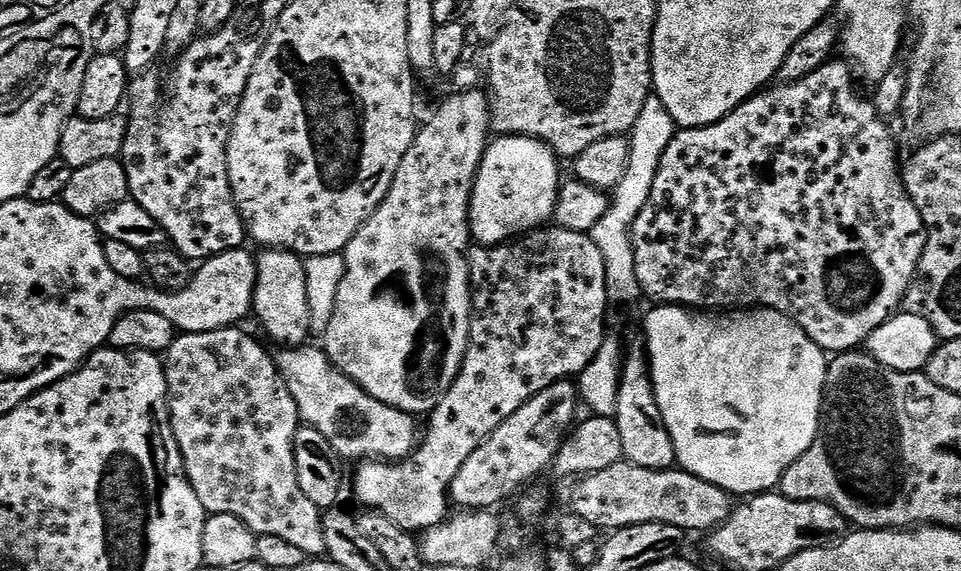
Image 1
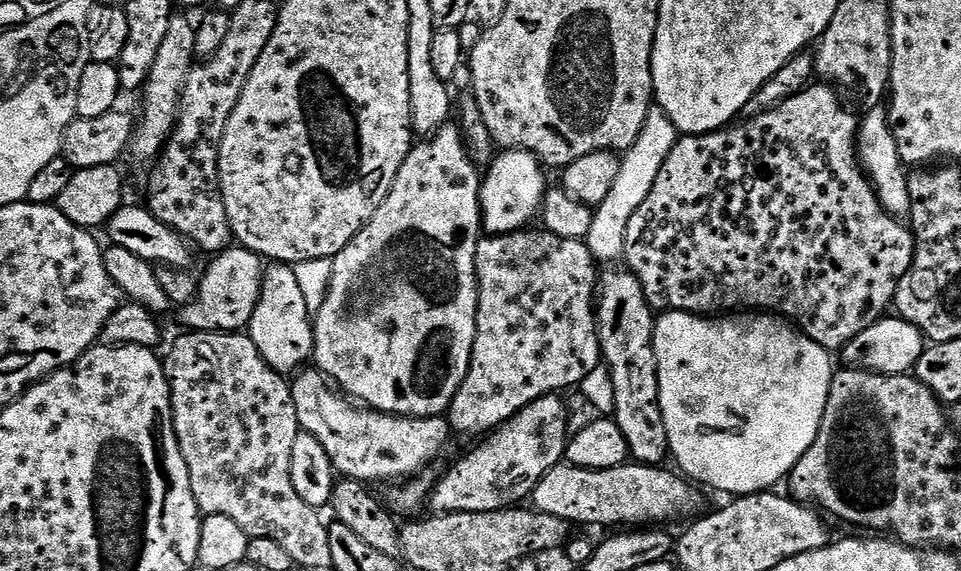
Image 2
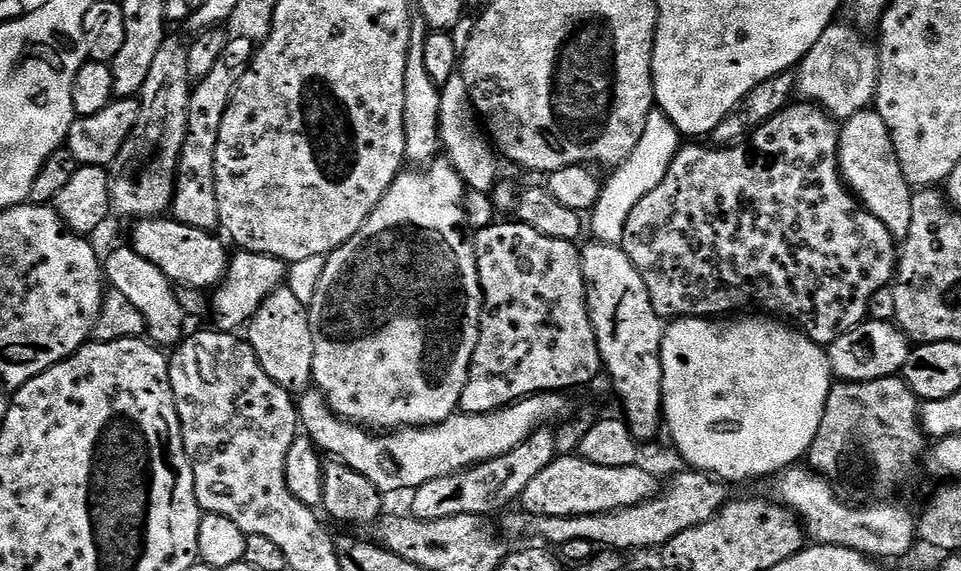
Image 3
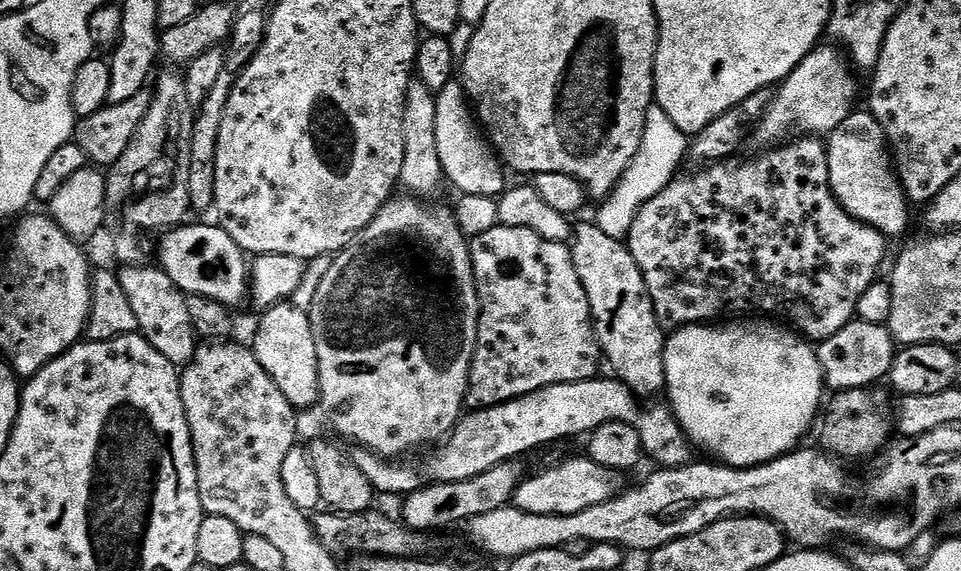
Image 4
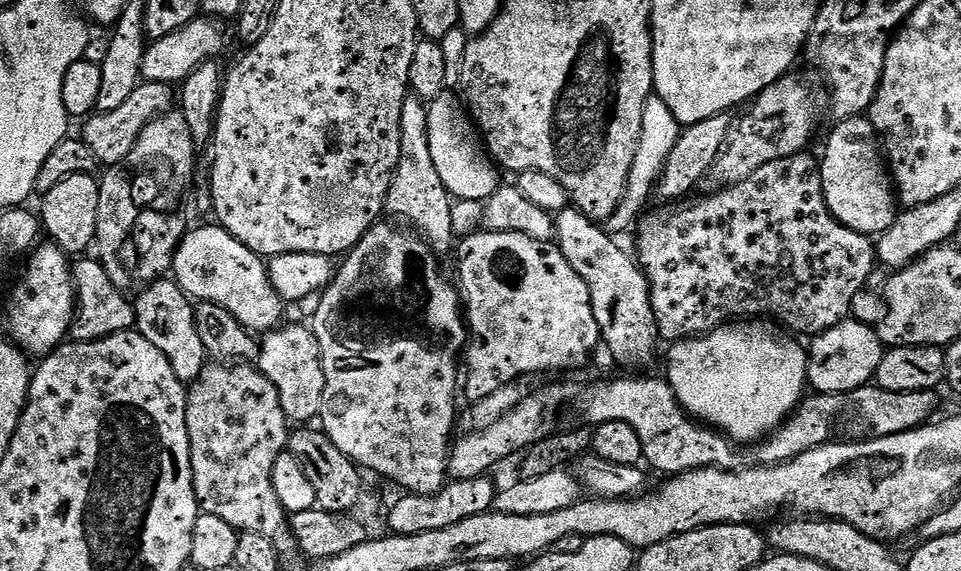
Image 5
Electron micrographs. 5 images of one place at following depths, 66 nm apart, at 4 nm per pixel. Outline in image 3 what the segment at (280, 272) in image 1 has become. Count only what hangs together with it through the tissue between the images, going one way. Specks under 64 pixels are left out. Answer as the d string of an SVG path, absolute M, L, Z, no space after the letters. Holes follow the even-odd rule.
M281 286L272 291L270 298L262 302L260 309L248 321L246 339L252 345L262 370L266 370L278 386L293 394L309 391L313 387L314 338L308 321L308 309L298 302L294 290Z

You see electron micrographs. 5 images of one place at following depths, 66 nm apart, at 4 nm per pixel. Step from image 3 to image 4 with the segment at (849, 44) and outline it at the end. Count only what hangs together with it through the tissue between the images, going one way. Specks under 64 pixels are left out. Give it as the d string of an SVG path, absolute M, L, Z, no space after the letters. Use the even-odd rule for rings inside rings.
M836 46L824 47L813 48L810 54L806 54L806 58L802 58L802 62L798 62L796 69L780 81L768 111L755 126L754 140L756 136L757 149L777 147L791 141L797 134L827 137L857 107L856 84L852 81L853 69L845 53Z

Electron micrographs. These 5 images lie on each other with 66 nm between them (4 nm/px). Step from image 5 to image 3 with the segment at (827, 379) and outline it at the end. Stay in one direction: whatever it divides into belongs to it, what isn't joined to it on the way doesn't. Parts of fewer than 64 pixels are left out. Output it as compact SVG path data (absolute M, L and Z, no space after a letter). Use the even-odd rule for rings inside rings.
M869 318L864 323L854 326L854 330L846 330L833 344L827 345L828 365L832 368L833 377L840 382L870 382L878 378L895 376L903 373L904 363L910 351L910 341L895 323L887 324L884 320Z

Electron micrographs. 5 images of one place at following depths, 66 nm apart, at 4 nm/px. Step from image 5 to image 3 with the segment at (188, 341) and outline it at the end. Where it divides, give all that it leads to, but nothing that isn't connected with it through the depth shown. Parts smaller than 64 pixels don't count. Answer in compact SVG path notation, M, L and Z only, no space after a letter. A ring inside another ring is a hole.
M124 246L114 249L108 257L105 255L102 267L110 287L118 290L118 294L123 294L141 311L142 318L146 318L148 327L146 336L151 343L157 346L165 346L164 344L175 346L180 343L186 332L184 329L186 317L182 306L178 306L176 288L172 281L166 274L162 274L162 270L158 270L158 266L154 266L154 262L146 262L142 254L138 254L130 246Z

